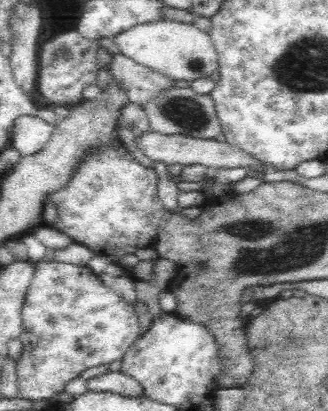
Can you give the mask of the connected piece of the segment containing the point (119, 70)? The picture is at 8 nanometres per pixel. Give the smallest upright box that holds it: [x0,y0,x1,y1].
[109,54,175,108]

